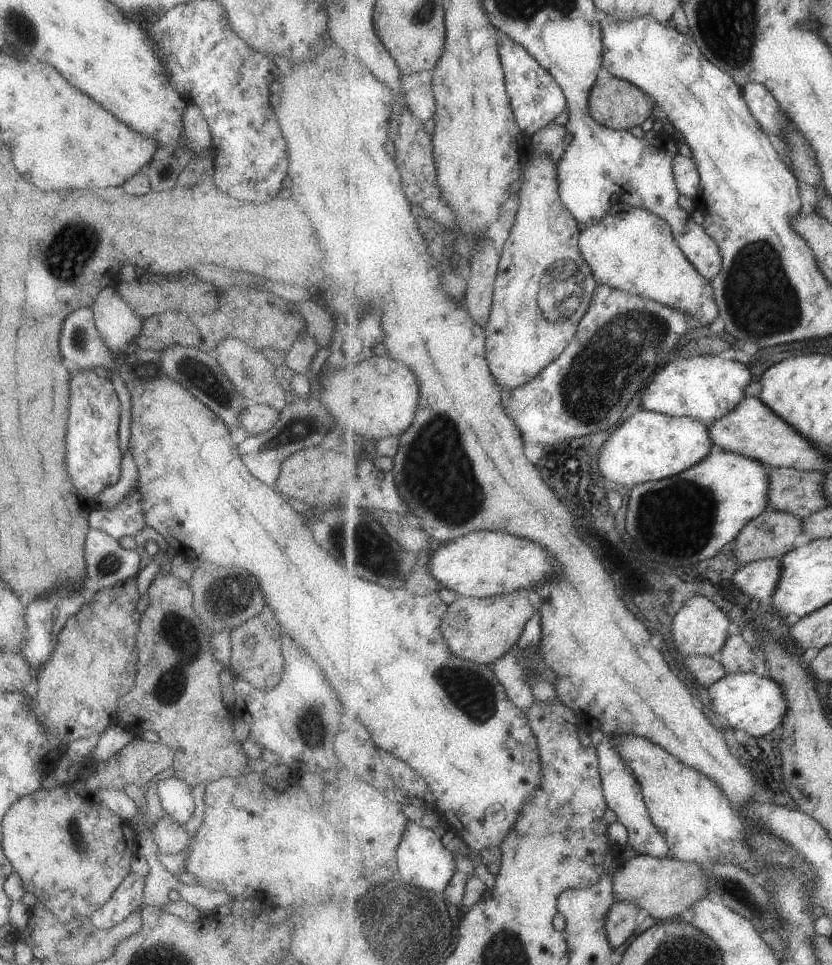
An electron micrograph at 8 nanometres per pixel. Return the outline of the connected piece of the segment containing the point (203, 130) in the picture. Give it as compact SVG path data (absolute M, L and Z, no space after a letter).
M191 100L186 101L186 107L181 116L181 138L183 140L183 146L185 150L191 150L191 152L199 152L199 150L205 150L210 148L211 134L201 114L201 110L191 104Z

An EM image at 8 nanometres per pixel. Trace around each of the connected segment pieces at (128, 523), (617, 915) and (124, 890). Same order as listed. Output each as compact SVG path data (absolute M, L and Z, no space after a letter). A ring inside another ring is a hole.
M136 480L129 493L111 509L88 511L88 528L110 533L114 539L121 536L134 538L146 526L140 500L141 492Z
M628 901L615 902L606 921L608 940L614 949L623 946L635 934L635 930L639 928L637 926L639 912L641 908Z
M129 872L113 890L109 900L87 917L88 922L97 929L109 929L124 920L133 910L141 909L143 886L144 878Z

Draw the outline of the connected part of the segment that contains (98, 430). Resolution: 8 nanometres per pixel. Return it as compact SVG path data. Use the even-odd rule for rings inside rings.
M73 369L69 380L69 406L67 406L67 434L65 434L65 470L69 474L76 494L89 499L119 480L121 444L118 438L120 402L110 380L95 375L93 370Z

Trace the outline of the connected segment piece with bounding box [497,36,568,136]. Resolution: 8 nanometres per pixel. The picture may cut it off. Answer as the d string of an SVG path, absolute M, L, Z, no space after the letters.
M501 36L499 54L505 69L507 88L512 100L517 124L532 136L552 123L559 114L563 114L568 108L568 100L564 89L557 82L551 72L548 71L528 50L512 38Z

